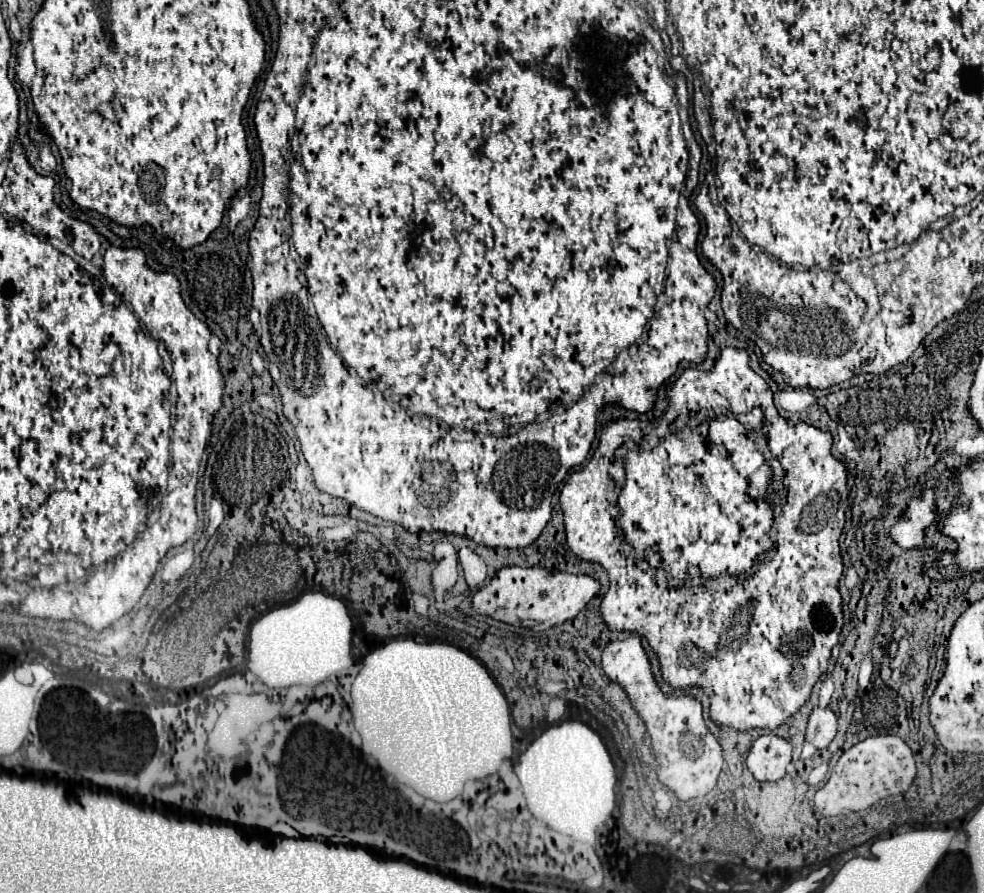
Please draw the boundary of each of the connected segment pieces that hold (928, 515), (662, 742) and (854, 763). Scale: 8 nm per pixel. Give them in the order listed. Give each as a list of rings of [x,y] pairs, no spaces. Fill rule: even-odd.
[[[929,481],[923,495],[913,499],[909,509],[903,513],[903,517],[889,531],[889,537],[895,543],[899,543],[903,549],[929,547],[923,537],[925,537],[925,529],[929,525],[933,525],[933,521],[935,521],[935,513],[933,513],[935,493],[933,493],[933,487],[935,487],[935,481]]]
[[[629,635],[623,641],[609,643],[603,651],[603,671],[611,681],[625,689],[635,713],[643,719],[653,743],[659,781],[681,801],[703,797],[715,789],[725,761],[721,745],[705,727],[701,703],[693,697],[667,697],[657,687],[645,649],[641,647],[641,639],[637,635]]]
[[[875,735],[847,749],[837,761],[829,781],[815,793],[815,807],[823,817],[843,811],[863,811],[873,803],[905,793],[915,779],[915,757],[909,745],[897,735]]]

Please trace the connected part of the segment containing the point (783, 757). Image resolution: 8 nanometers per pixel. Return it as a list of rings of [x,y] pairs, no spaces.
[[[761,735],[747,753],[745,765],[757,781],[779,781],[791,763],[791,743],[777,735]]]

